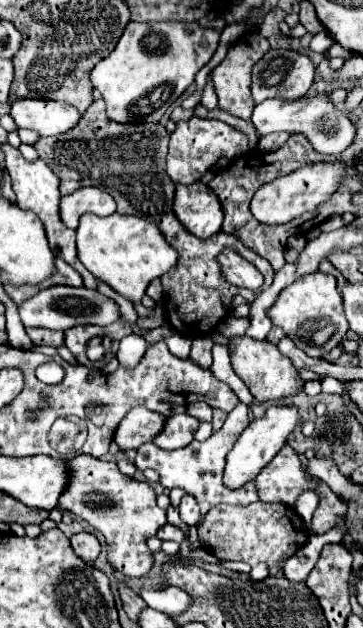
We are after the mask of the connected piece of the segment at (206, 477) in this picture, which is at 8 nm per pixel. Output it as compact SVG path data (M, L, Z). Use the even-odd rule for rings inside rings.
M238 404L226 418L224 426L218 430L218 434L212 434L208 440L204 442L190 442L188 446L180 448L180 450L162 450L158 448L154 442L148 442L148 444L142 444L138 448L138 454L136 454L136 468L138 470L146 470L146 468L152 468L160 474L160 484L164 488L182 488L184 492L190 492L196 502L198 502L201 510L201 518L198 522L200 524L203 521L204 514L216 506L216 504L236 504L236 506L248 506L252 502L258 500L256 496L256 486L254 482L246 484L244 488L240 490L228 490L224 488L222 484L222 474L224 474L224 464L226 464L226 454L232 450L234 442L238 440L238 436L244 432L244 428L250 424L248 420L248 406L246 404Z

